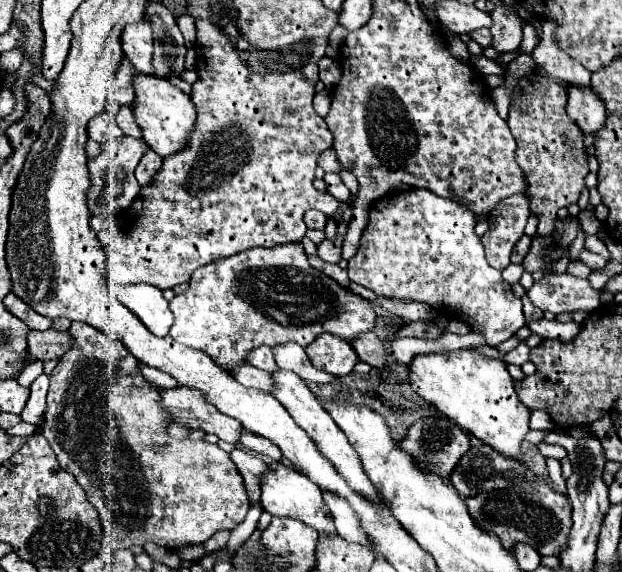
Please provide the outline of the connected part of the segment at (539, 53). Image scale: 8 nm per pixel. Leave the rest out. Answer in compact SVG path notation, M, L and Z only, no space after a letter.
M546 18L540 22L542 22L542 40L532 52L536 64L542 66L552 78L558 78L566 84L588 86L590 72L584 66L580 66L580 62L572 60L568 54L564 54L564 50L558 48L556 24Z

